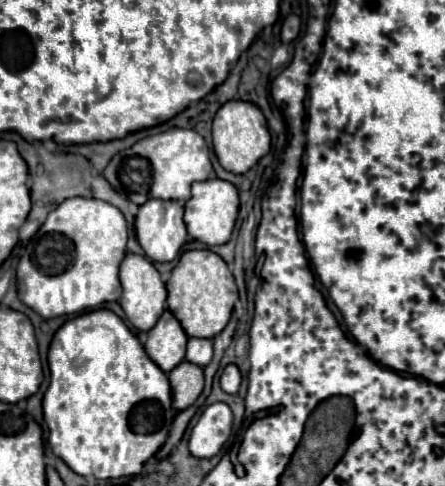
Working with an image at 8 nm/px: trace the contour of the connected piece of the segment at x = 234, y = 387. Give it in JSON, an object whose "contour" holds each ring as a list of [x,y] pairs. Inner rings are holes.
{"contour":[[[227,365],[221,375],[221,389],[225,393],[237,393],[239,385],[241,385],[241,373],[239,373],[237,365]]]}

